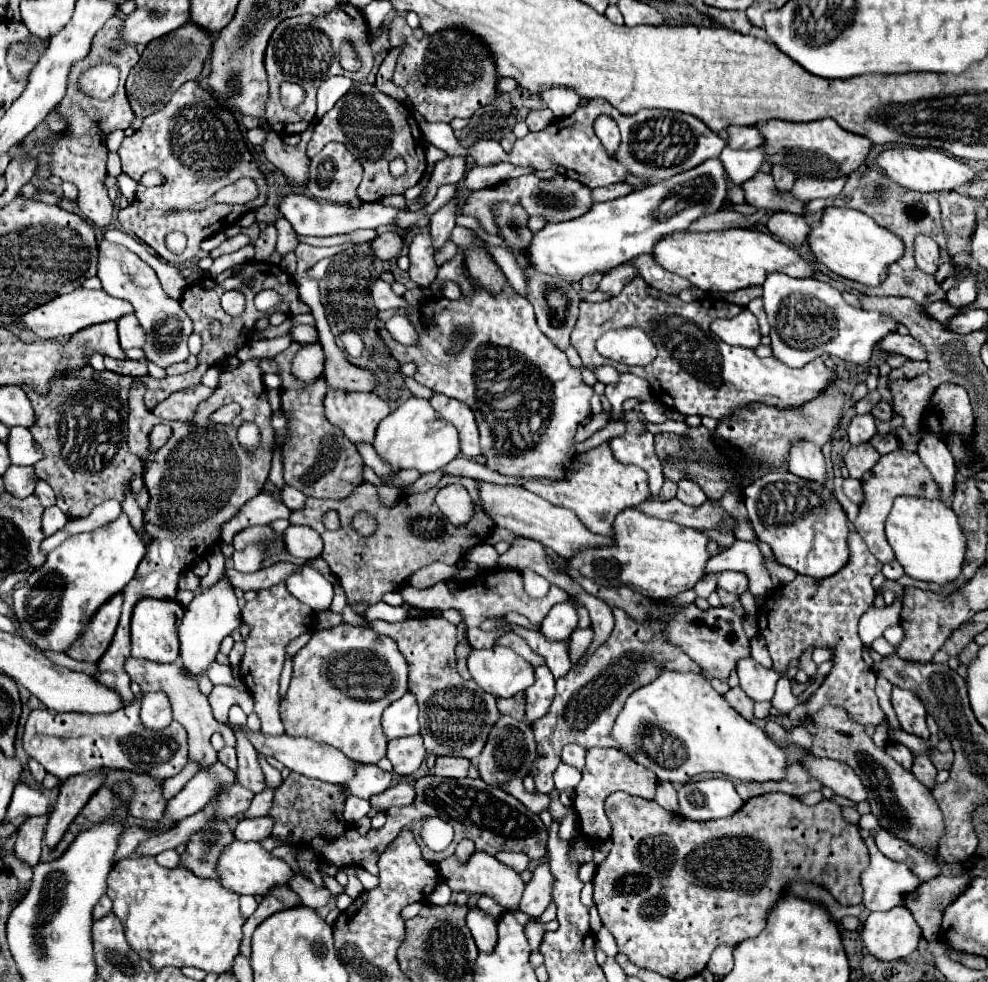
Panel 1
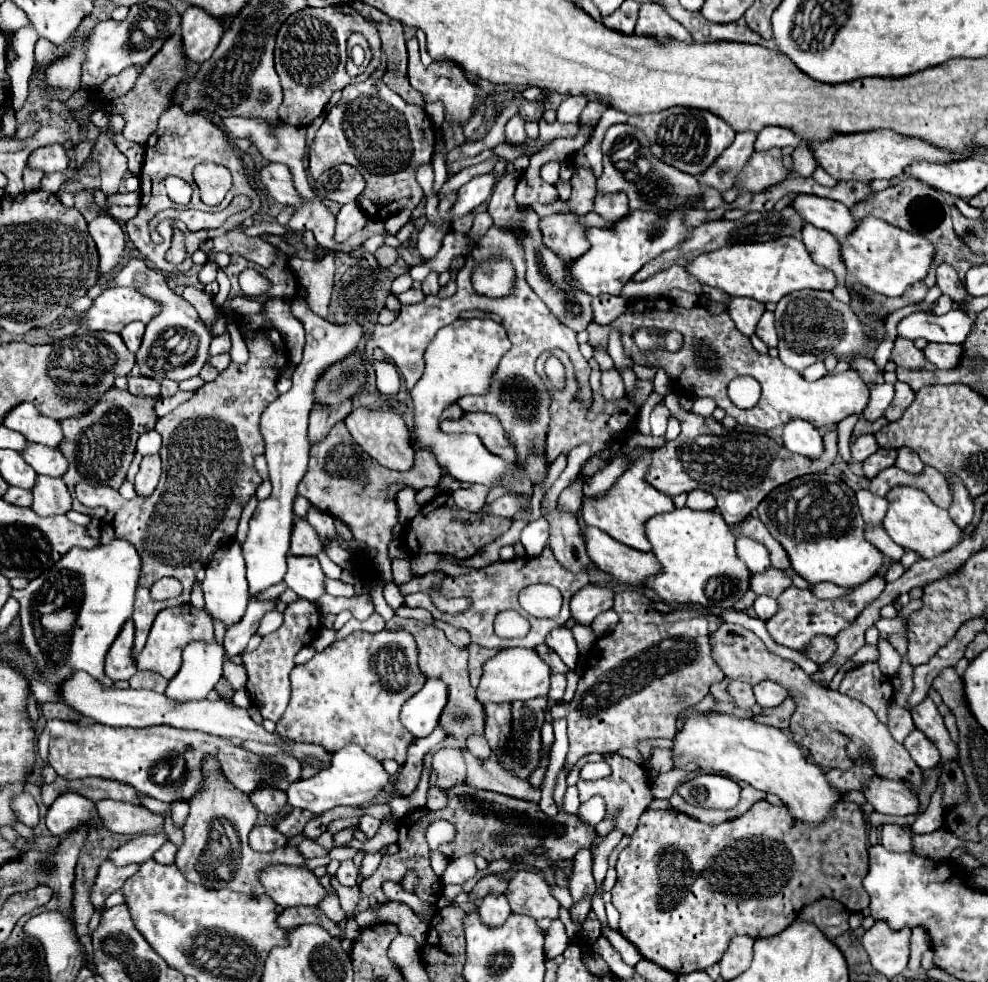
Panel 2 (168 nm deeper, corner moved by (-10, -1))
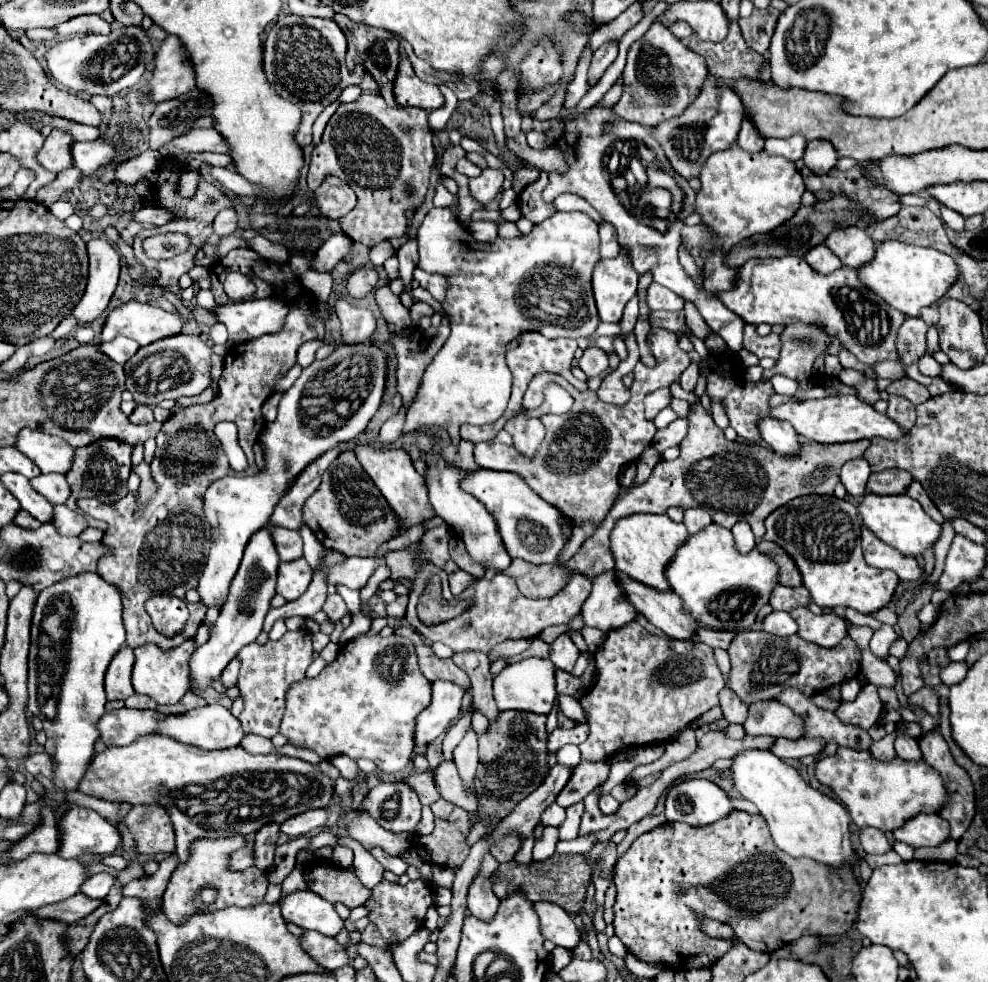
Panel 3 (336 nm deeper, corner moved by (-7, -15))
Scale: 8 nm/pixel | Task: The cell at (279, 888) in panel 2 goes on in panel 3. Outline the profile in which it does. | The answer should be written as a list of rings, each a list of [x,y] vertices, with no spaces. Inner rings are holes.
[[[310,890],[292,892],[282,898],[280,910],[286,922],[292,922],[302,930],[314,930],[322,932],[324,936],[336,936],[344,928],[344,920],[336,914],[334,906]]]

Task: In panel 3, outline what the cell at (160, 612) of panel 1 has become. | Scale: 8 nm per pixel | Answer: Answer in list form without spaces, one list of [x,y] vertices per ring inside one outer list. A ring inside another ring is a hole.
[[[188,640],[170,652],[162,652],[156,644],[144,644],[144,646],[134,648],[134,654],[136,654],[136,662],[132,670],[134,690],[138,694],[150,696],[160,706],[176,704],[188,690],[192,690],[190,676],[188,676],[188,656],[192,656],[194,650],[196,650],[194,640]]]

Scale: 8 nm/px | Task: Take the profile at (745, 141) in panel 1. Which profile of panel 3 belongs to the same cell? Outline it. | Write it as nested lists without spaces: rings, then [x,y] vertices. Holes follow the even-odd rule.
[[[800,134],[790,138],[766,138],[766,146],[764,146],[768,154],[786,156],[788,160],[794,160],[794,162],[802,158],[804,148],[806,148],[806,142],[804,142],[804,136]]]

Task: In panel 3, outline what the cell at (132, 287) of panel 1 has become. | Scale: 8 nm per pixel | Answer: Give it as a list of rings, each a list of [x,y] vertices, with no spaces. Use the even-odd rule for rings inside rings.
[[[172,336],[158,340],[156,344],[140,348],[126,364],[126,390],[134,396],[136,404],[146,404],[146,406],[156,406],[162,400],[178,400],[182,396],[198,396],[202,394],[210,384],[210,356],[212,348],[204,344],[198,336]],[[162,378],[162,382],[158,382]],[[166,384],[170,384],[166,388]]]

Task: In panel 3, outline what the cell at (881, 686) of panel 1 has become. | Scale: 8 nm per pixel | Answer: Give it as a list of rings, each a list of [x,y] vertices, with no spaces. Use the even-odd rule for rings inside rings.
[[[896,732],[896,742],[894,742],[896,754],[904,760],[922,760],[922,752],[918,748],[918,740],[912,736],[906,736],[902,732]]]

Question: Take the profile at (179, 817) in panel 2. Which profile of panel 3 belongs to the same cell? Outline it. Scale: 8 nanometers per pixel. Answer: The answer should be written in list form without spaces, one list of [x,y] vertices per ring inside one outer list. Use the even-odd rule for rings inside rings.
[[[170,854],[168,858],[164,858],[160,862],[160,868],[142,878],[142,880],[132,880],[130,884],[124,886],[124,896],[134,896],[146,902],[146,906],[150,906],[154,912],[160,908],[162,904],[162,894],[166,890],[166,884],[170,880],[170,874],[176,868],[176,854]]]

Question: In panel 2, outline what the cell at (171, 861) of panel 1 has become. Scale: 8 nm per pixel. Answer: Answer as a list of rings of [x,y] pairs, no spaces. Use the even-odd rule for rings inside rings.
[[[167,842],[163,848],[159,848],[159,850],[155,852],[153,858],[155,858],[159,864],[173,864],[173,862],[175,862],[175,854],[177,854],[177,846],[171,844],[171,842]]]

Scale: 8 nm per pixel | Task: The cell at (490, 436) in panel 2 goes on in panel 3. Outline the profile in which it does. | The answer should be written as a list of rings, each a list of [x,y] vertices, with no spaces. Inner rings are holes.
[[[652,328],[648,332],[648,348],[652,356],[656,358],[656,366],[644,366],[642,362],[634,368],[634,382],[630,386],[630,400],[620,408],[614,404],[602,402],[596,392],[586,390],[578,392],[570,382],[556,374],[542,372],[532,382],[523,398],[523,406],[527,409],[538,408],[544,398],[544,388],[550,382],[556,382],[564,386],[564,390],[574,398],[574,406],[570,412],[554,416],[546,414],[542,416],[542,424],[546,428],[546,438],[542,440],[540,448],[536,450],[536,456],[528,460],[520,452],[516,452],[512,444],[512,436],[506,430],[500,430],[494,442],[480,442],[474,448],[476,464],[484,470],[500,470],[500,472],[516,472],[520,474],[546,502],[554,504],[574,526],[582,524],[602,524],[606,514],[610,512],[618,492],[618,470],[624,464],[634,462],[646,446],[652,444],[652,438],[656,434],[656,424],[652,420],[646,420],[644,416],[644,396],[658,390],[668,388],[668,382],[674,382],[684,368],[690,364],[688,354],[684,354],[676,344],[676,334],[664,330],[664,328]]]

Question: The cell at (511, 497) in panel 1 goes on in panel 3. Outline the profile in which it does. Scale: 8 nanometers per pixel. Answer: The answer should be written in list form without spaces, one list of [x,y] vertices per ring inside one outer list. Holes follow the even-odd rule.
[[[618,574],[624,586],[628,600],[634,608],[644,614],[656,628],[660,628],[666,636],[676,640],[692,640],[694,632],[698,630],[696,620],[692,620],[690,612],[684,608],[680,596],[676,592],[660,592],[648,588],[624,574]]]

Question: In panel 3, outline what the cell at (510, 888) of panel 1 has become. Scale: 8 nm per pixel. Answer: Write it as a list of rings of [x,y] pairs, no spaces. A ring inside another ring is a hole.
[[[536,902],[534,906],[540,916],[542,936],[546,940],[552,940],[556,946],[562,946],[566,950],[574,950],[580,944],[582,940],[580,928],[560,906],[552,902]]]

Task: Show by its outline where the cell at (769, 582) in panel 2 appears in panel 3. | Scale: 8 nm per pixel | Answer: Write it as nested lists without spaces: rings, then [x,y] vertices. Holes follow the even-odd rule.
[[[776,586],[770,598],[770,606],[774,610],[794,610],[800,606],[808,606],[812,602],[812,598],[808,596],[808,590],[804,586],[800,588],[788,588],[788,586]]]

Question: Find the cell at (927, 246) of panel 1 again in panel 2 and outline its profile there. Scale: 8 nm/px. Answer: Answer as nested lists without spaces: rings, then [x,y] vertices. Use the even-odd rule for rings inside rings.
[[[939,264],[935,268],[935,274],[937,274],[937,286],[941,288],[941,292],[943,294],[949,294],[955,304],[961,304],[965,300],[967,292],[965,292],[965,286],[961,286],[961,280],[957,276],[957,270],[953,266]]]

